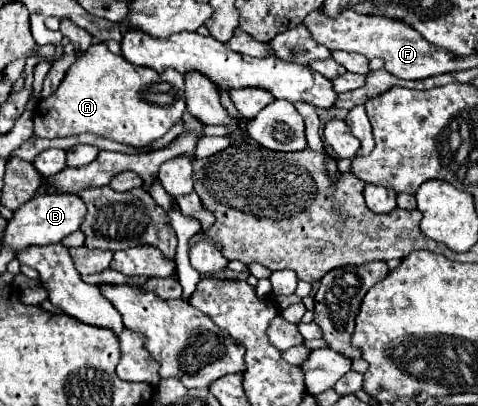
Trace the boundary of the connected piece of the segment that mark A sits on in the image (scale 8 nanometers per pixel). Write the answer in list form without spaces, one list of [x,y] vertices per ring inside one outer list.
[[[94,43],[68,69],[60,87],[50,97],[38,101],[34,115],[34,135],[44,139],[58,139],[80,133],[94,133],[98,137],[106,137],[118,143],[146,147],[152,141],[164,137],[170,131],[170,127],[176,121],[180,121],[184,111],[184,77],[178,71],[168,69],[166,73],[158,75],[156,71],[150,71],[150,67],[134,67],[124,57],[114,55],[104,43]]]

